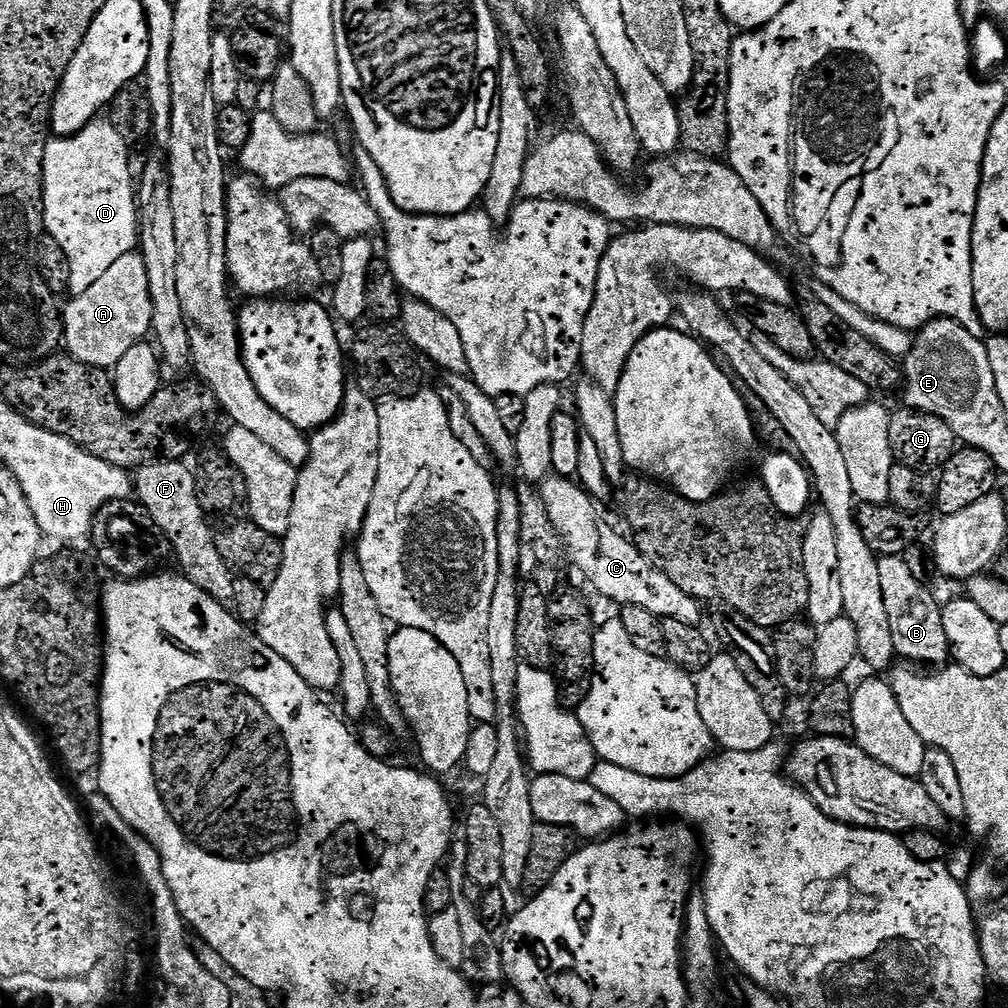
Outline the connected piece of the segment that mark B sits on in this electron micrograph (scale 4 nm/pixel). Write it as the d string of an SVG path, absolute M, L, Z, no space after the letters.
M903 556L879 557L878 575L882 581L882 599L886 602L886 614L890 617L890 634L894 637L897 657L920 666L947 665L950 649L943 626L942 604L932 597L931 587L910 574Z

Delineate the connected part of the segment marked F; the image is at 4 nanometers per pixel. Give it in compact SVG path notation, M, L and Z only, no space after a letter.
M154 460L134 472L134 496L147 510L158 530L168 539L168 547L180 563L179 571L198 590L206 590L210 598L228 606L234 598L236 576L231 566L218 554L216 532L211 528L209 517L204 515L198 502L196 473L187 463L179 460Z

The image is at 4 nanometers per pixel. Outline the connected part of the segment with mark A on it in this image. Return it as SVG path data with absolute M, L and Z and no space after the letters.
M139 251L126 254L86 290L86 294L78 294L69 299L68 305L63 305L62 319L64 321L63 347L67 355L91 368L115 369L118 362L130 351L130 346L141 343L152 330L152 303L150 302L149 283L146 282L146 262Z

